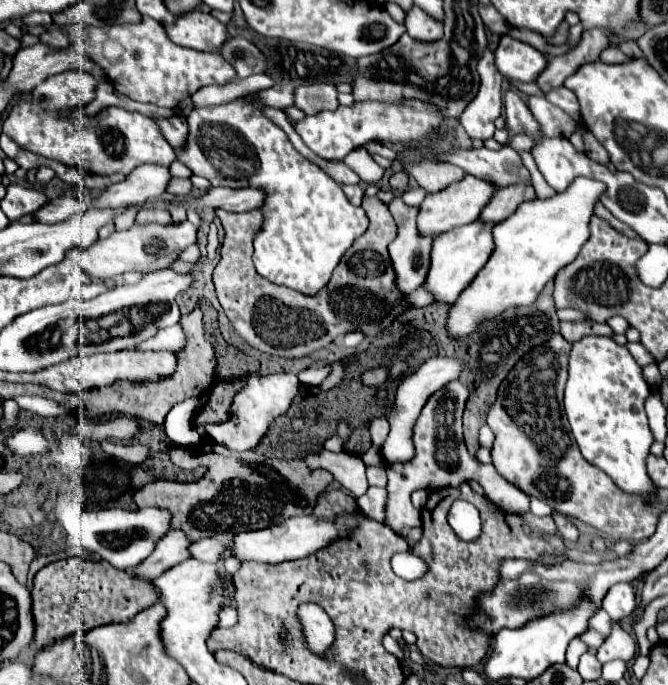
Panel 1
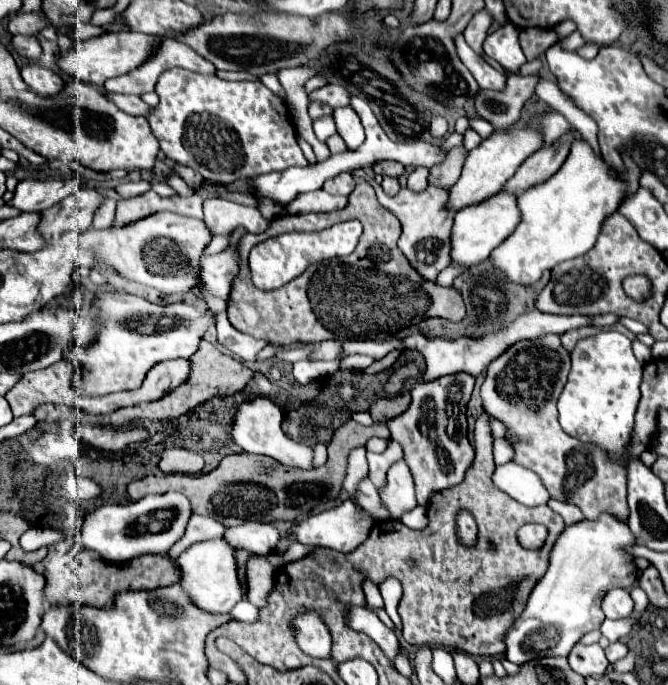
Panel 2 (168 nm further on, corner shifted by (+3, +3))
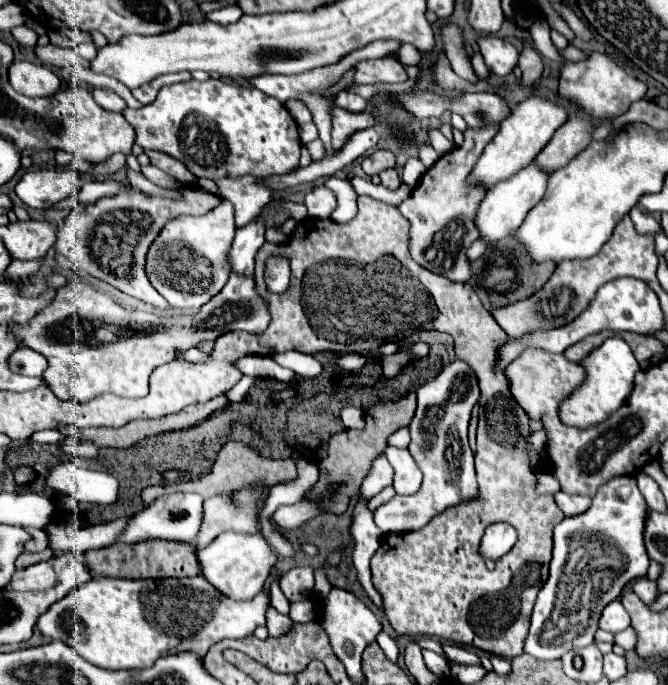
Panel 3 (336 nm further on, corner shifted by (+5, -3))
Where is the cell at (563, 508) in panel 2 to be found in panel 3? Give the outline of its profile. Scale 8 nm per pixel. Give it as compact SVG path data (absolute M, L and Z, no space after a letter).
M558 492L556 504L566 516L576 516L576 514L586 512L590 508L590 498L588 496L570 496L566 492Z

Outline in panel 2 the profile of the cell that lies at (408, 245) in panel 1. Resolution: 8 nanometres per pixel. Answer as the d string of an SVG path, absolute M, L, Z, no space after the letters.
M372 180L372 186L376 188L380 204L386 206L402 224L402 236L398 240L398 248L404 252L412 268L418 270L422 278L428 278L432 282L438 276L438 272L450 264L448 252L450 252L450 228L452 228L454 212L444 210L444 202L448 200L448 190L428 186L424 192L416 194L416 192L410 192L408 188L402 188L396 196L386 196L380 184L376 184L374 180Z

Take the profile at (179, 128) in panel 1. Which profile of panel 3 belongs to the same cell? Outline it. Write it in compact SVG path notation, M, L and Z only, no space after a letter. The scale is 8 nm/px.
M92 88L92 98L104 108L104 110L110 110L110 112L122 112L126 108L124 100L120 96L116 96L112 90L108 88Z

